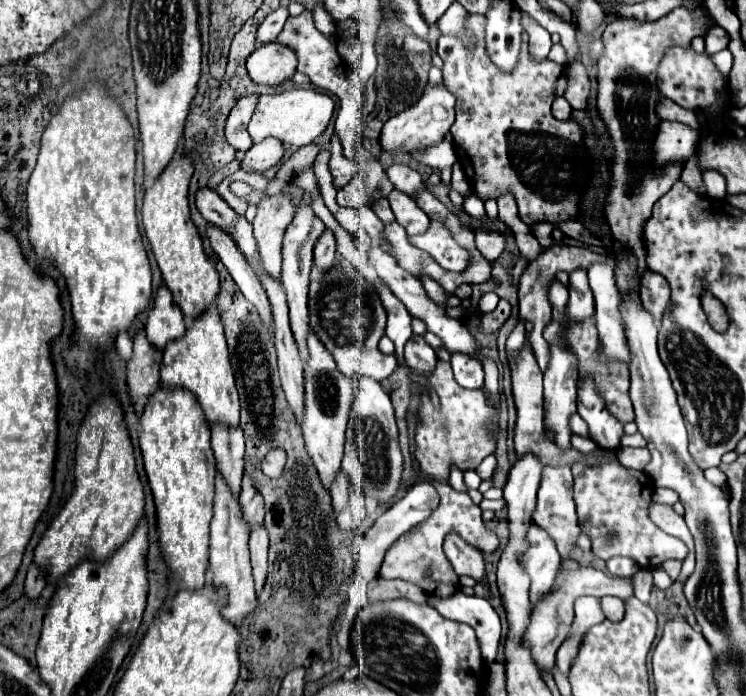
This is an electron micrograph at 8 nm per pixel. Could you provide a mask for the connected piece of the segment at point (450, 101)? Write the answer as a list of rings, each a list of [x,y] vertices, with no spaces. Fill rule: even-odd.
[[[428,82],[422,96],[418,98],[418,102],[408,106],[404,112],[398,112],[396,116],[392,116],[384,124],[382,136],[380,136],[382,148],[390,150],[390,152],[416,150],[416,148],[424,148],[424,146],[430,146],[438,140],[442,140],[456,120],[456,108],[454,106],[456,106],[456,96],[446,88],[444,82],[440,82],[440,84]]]

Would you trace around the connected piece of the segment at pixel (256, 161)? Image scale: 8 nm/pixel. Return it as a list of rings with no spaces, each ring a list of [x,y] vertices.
[[[266,138],[260,144],[254,144],[242,158],[240,166],[250,168],[252,172],[266,172],[282,160],[284,144],[274,138]]]

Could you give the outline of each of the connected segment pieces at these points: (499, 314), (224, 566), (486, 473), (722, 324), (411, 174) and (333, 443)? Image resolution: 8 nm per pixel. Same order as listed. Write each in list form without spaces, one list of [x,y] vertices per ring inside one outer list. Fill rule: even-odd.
[[[500,298],[498,308],[494,312],[484,313],[484,316],[482,316],[482,326],[484,326],[486,332],[492,332],[492,330],[500,328],[508,320],[508,316],[510,316],[510,302]]]
[[[216,474],[216,498],[214,498],[214,518],[210,526],[210,570],[212,570],[212,586],[224,588],[228,592],[226,604],[220,608],[220,614],[240,626],[248,614],[256,608],[256,594],[254,594],[254,580],[248,556],[248,526],[242,520],[238,500],[228,492],[224,480]]]
[[[490,454],[490,456],[486,456],[486,458],[480,462],[480,466],[476,468],[476,472],[478,472],[478,476],[480,476],[482,480],[488,480],[488,478],[494,474],[494,468],[496,468],[496,458],[494,458],[494,454]]]
[[[704,292],[702,294],[702,308],[708,316],[708,322],[714,330],[718,332],[724,332],[728,328],[728,314],[726,314],[726,308],[720,300],[716,300],[712,294]]]
[[[392,164],[386,170],[386,174],[388,174],[390,182],[394,184],[394,188],[396,190],[402,190],[406,194],[414,192],[422,184],[422,176],[414,168],[410,168],[408,164]]]
[[[310,332],[308,336],[308,360],[304,364],[306,378],[306,416],[304,416],[304,444],[306,452],[320,476],[320,482],[330,492],[330,486],[340,470],[342,452],[344,452],[344,430],[352,406],[352,380],[346,380],[330,356],[330,352],[320,344],[320,340]]]

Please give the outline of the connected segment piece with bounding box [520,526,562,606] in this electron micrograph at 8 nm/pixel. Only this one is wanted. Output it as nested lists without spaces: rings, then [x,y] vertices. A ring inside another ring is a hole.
[[[532,526],[528,530],[528,550],[520,556],[520,566],[532,580],[532,606],[550,592],[556,572],[560,570],[560,560],[554,540],[542,528]]]

